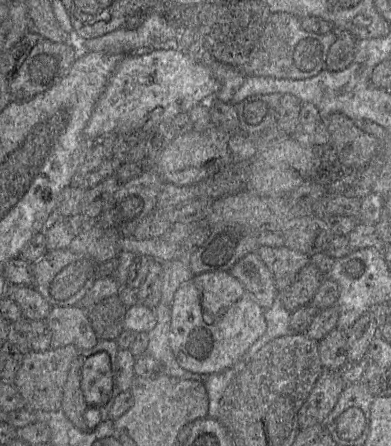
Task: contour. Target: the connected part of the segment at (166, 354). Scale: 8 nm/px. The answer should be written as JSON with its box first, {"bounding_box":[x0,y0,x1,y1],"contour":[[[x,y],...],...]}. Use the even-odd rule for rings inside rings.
{"bounding_box":[146,302,204,384],"contour":[[[161,302],[154,308],[156,316],[156,325],[148,333],[149,342],[146,353],[152,356],[156,361],[158,361],[163,366],[163,374],[172,376],[184,380],[195,380],[200,381],[204,384],[204,376],[195,374],[193,372],[183,369],[177,362],[169,341],[169,329],[171,324],[171,310],[170,306],[166,306]]]}

